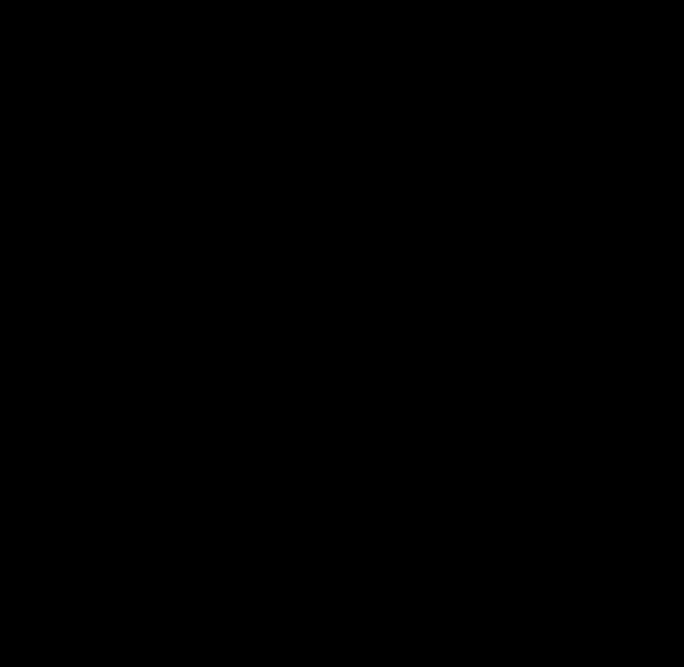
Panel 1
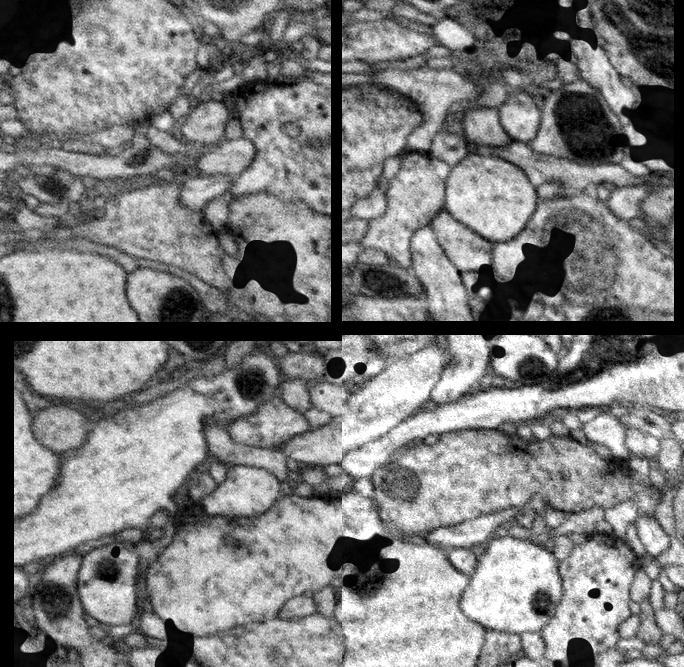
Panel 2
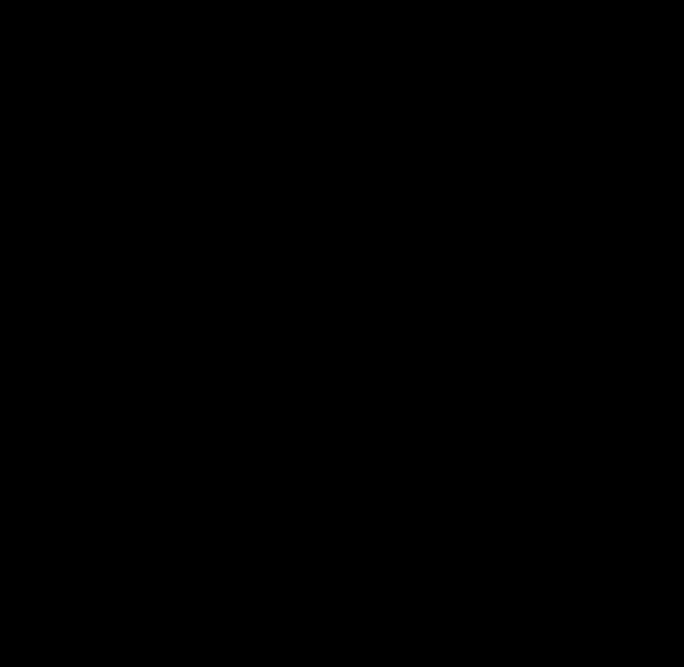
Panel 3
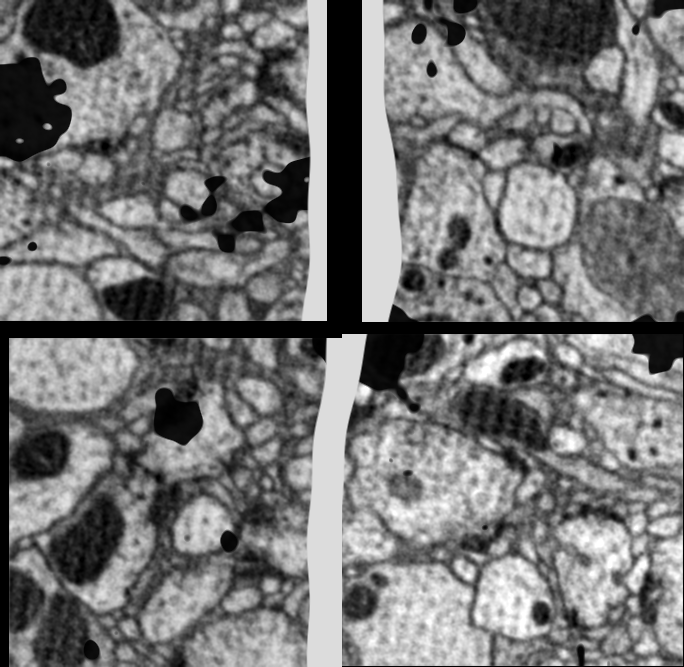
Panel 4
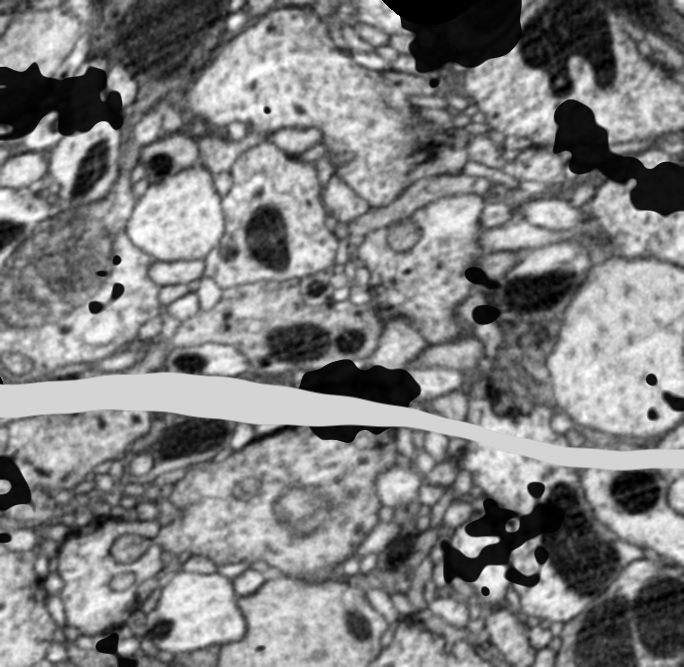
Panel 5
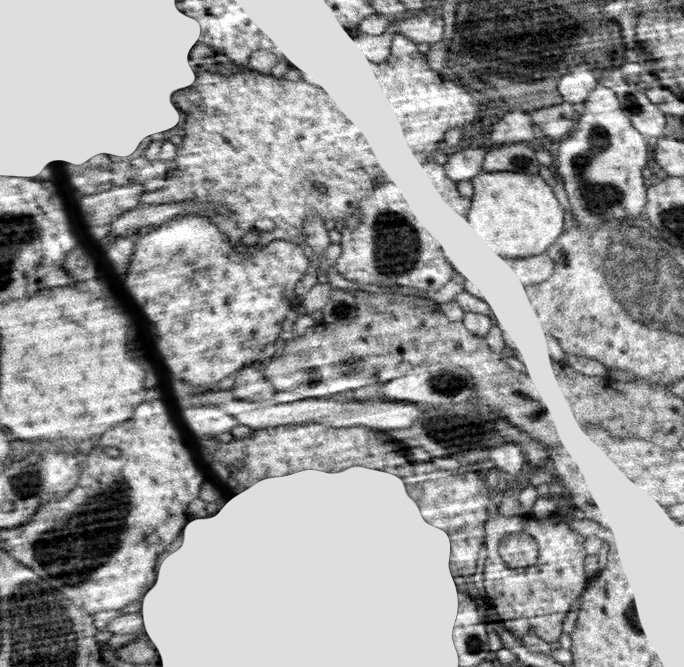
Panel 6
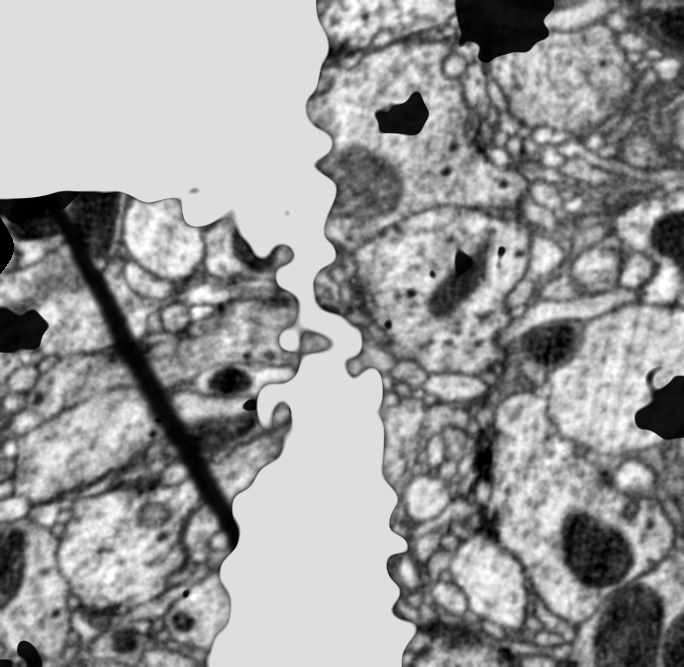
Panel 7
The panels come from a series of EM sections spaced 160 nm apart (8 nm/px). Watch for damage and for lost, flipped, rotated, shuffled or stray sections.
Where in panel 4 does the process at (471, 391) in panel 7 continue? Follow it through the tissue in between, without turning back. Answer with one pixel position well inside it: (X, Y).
(264, 398)

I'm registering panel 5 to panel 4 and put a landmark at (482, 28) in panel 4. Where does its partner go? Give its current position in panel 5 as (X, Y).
(226, 14)

